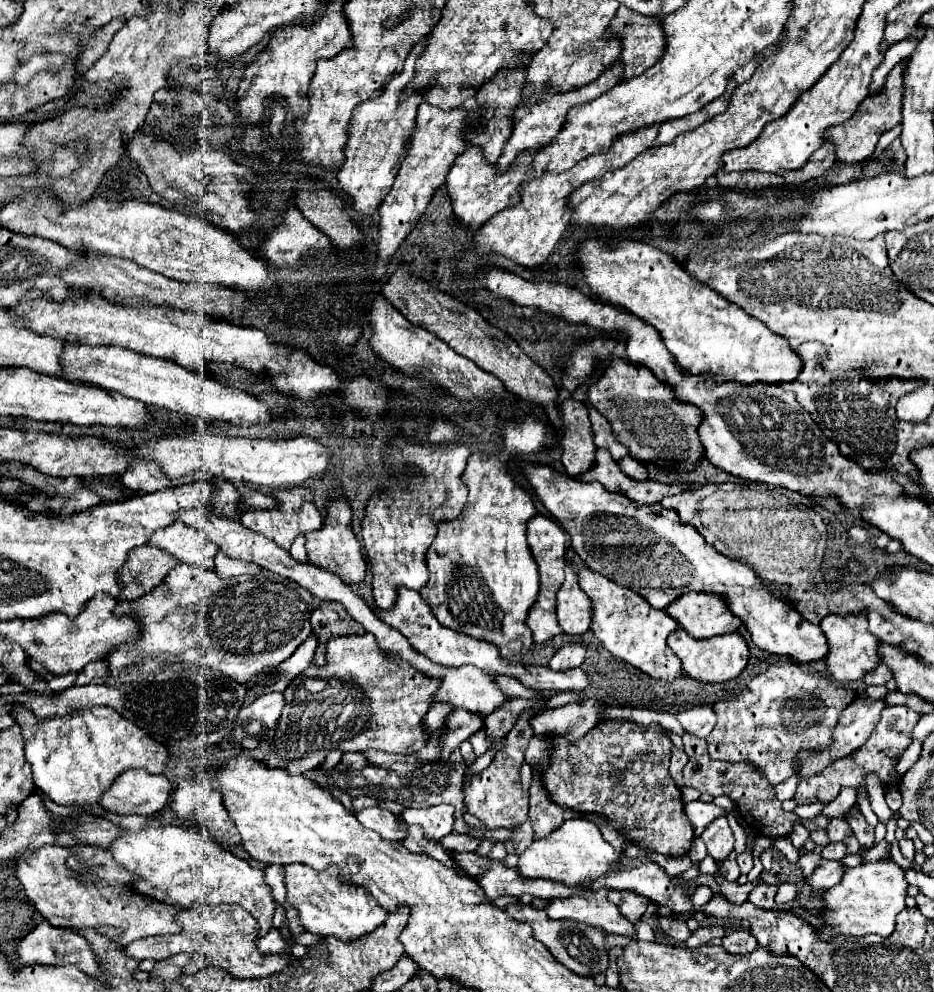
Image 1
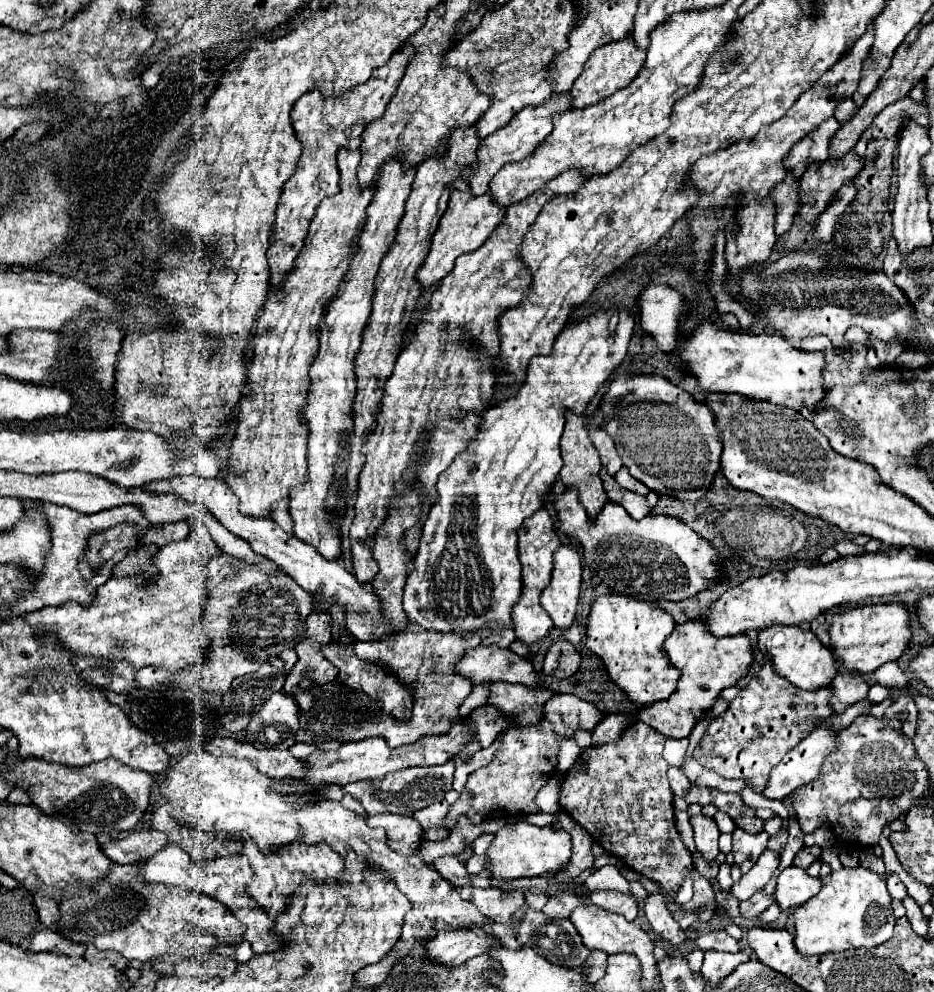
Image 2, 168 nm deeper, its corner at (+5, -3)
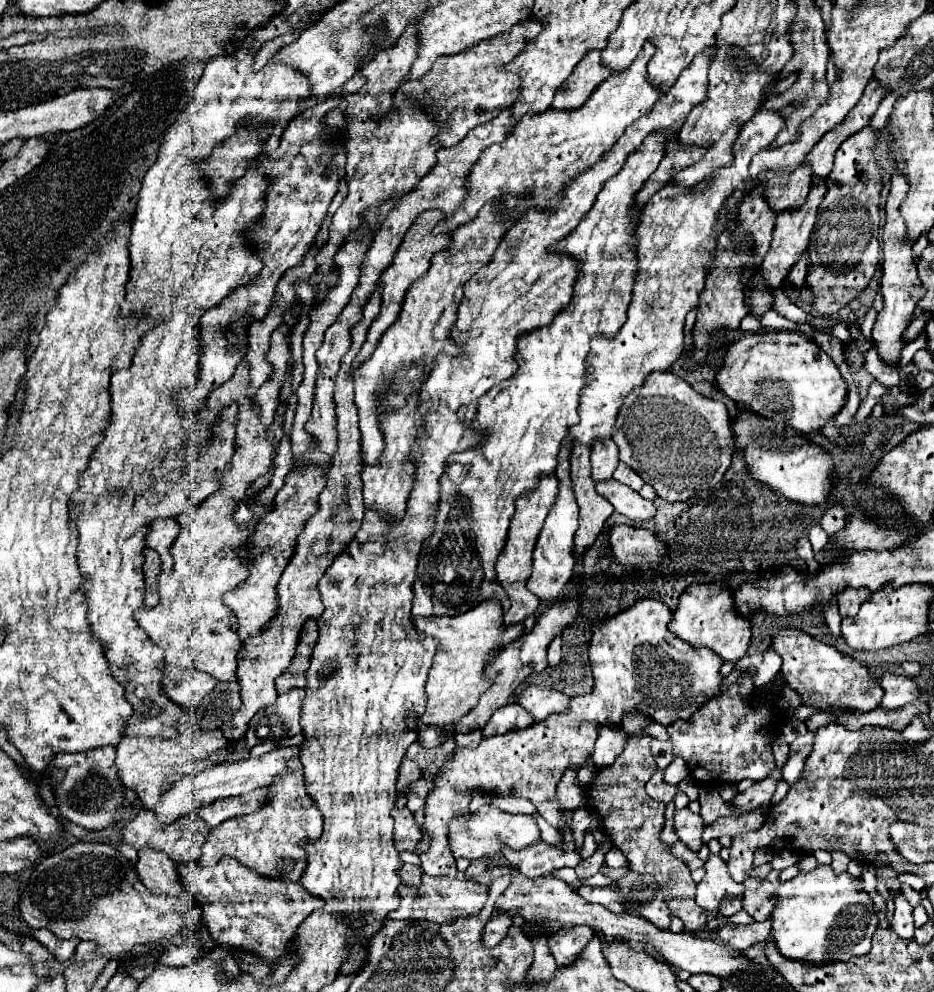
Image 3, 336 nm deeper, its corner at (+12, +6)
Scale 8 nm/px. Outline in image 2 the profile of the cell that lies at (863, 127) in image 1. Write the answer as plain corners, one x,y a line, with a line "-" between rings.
849,150
843,158
829,158
827,162
813,162
803,172
801,184
801,208
799,214
813,222
835,198
835,192
859,170
863,168
863,158

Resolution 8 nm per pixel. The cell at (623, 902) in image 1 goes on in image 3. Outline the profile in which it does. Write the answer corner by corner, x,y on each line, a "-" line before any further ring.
580,887
578,893
588,903
604,905
612,913
622,913
624,911
624,905
620,901
620,891
616,887

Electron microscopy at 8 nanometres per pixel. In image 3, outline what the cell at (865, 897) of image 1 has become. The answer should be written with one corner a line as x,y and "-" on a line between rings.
830,865
816,867
810,873
800,873
792,881
778,885
772,895
776,897
772,941
784,957
812,965
828,965
868,953
878,917
868,893
856,891
854,879
848,873
834,875

